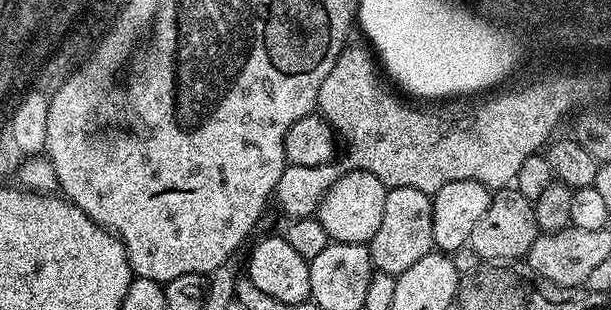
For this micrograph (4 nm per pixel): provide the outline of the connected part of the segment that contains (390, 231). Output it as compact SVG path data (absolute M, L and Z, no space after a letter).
M411 186L388 189L383 202L383 222L379 222L379 230L375 230L367 247L374 269L396 277L414 262L419 262L419 258L434 251L433 201L430 193L411 190Z

